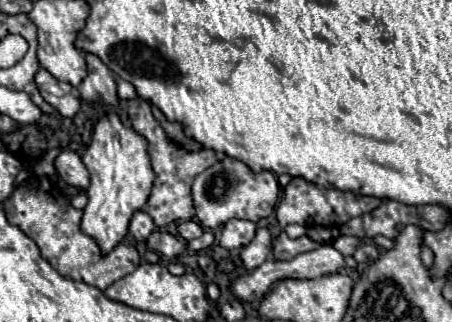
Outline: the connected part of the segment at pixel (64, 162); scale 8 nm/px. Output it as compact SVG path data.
M64 151L56 157L54 161L56 165L56 171L58 175L68 183L68 185L74 185L78 189L88 189L90 185L90 173L88 169L84 167L82 159L78 153L72 153L72 151Z

